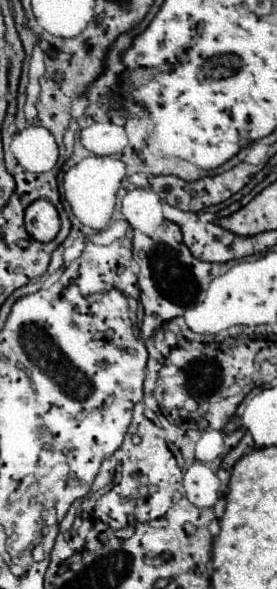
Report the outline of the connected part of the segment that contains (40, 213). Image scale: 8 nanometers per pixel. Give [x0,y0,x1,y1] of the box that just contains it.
[26,198,60,242]

